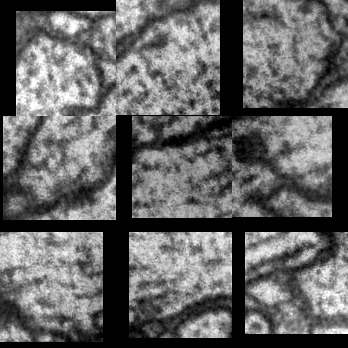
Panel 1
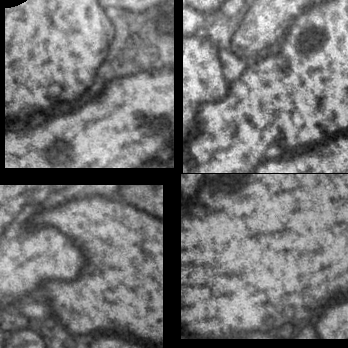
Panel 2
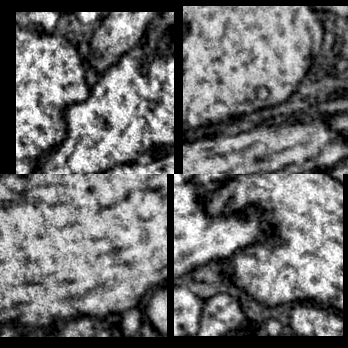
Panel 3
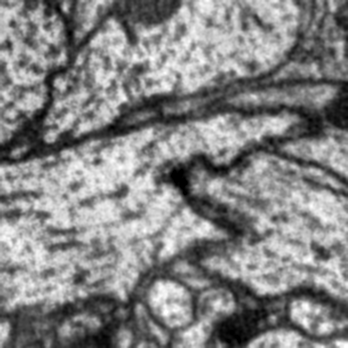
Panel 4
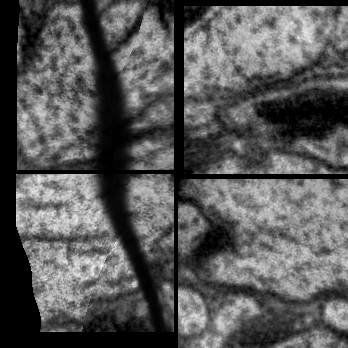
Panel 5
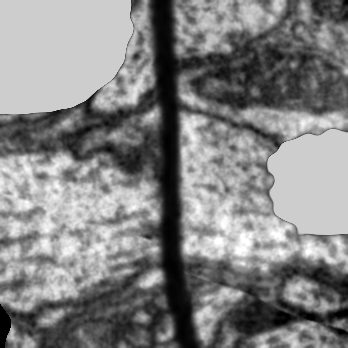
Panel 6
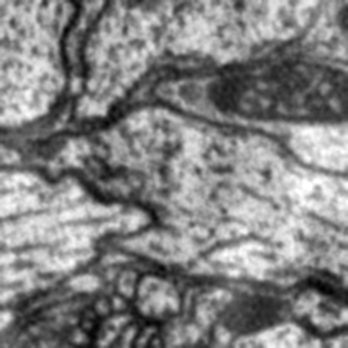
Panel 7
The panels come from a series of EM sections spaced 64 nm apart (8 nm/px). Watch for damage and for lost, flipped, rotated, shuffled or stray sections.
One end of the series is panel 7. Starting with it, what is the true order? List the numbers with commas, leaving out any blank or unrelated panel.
7, 6, 5, 4, 3, 2, 1

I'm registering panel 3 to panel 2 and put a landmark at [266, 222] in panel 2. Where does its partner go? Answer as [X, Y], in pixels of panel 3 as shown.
[100, 209]

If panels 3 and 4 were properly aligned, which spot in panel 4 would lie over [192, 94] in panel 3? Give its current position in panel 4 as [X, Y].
[178, 67]

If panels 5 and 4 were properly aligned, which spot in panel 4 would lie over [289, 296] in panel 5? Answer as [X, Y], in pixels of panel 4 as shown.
[261, 291]

